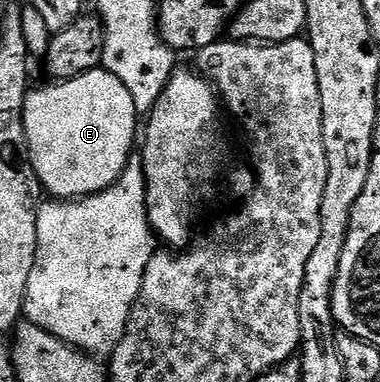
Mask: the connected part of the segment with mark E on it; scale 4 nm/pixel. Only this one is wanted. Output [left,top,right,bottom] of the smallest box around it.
[25,68,139,200]

